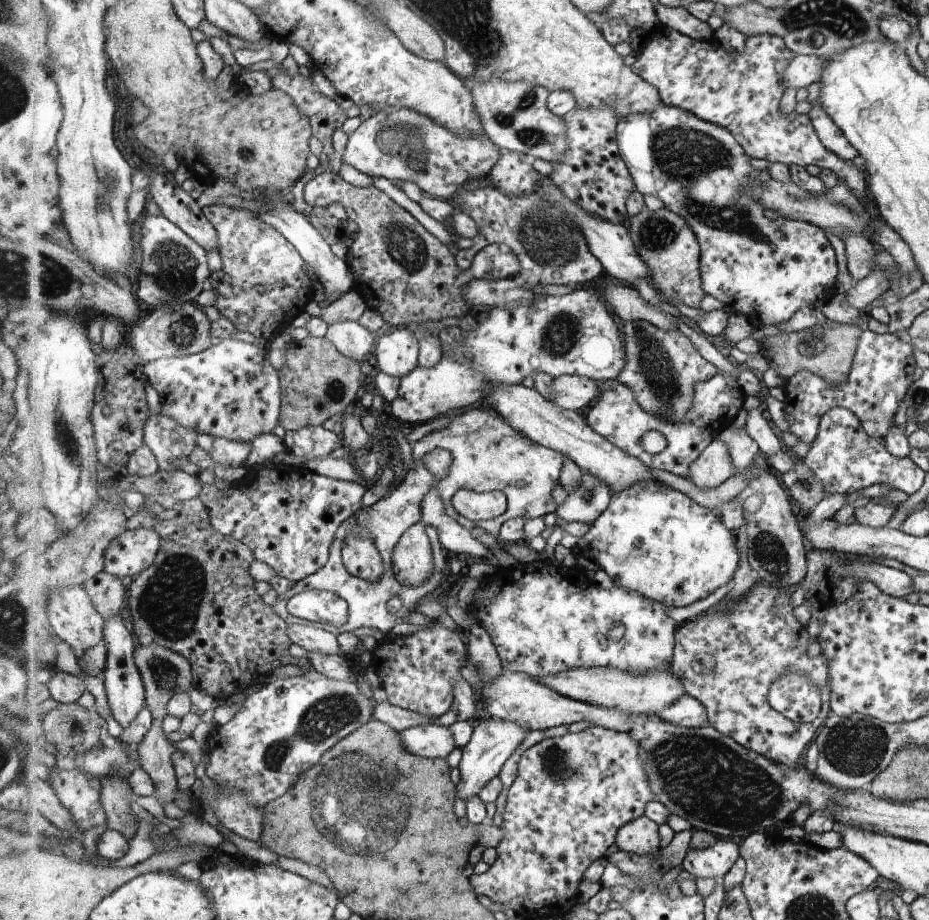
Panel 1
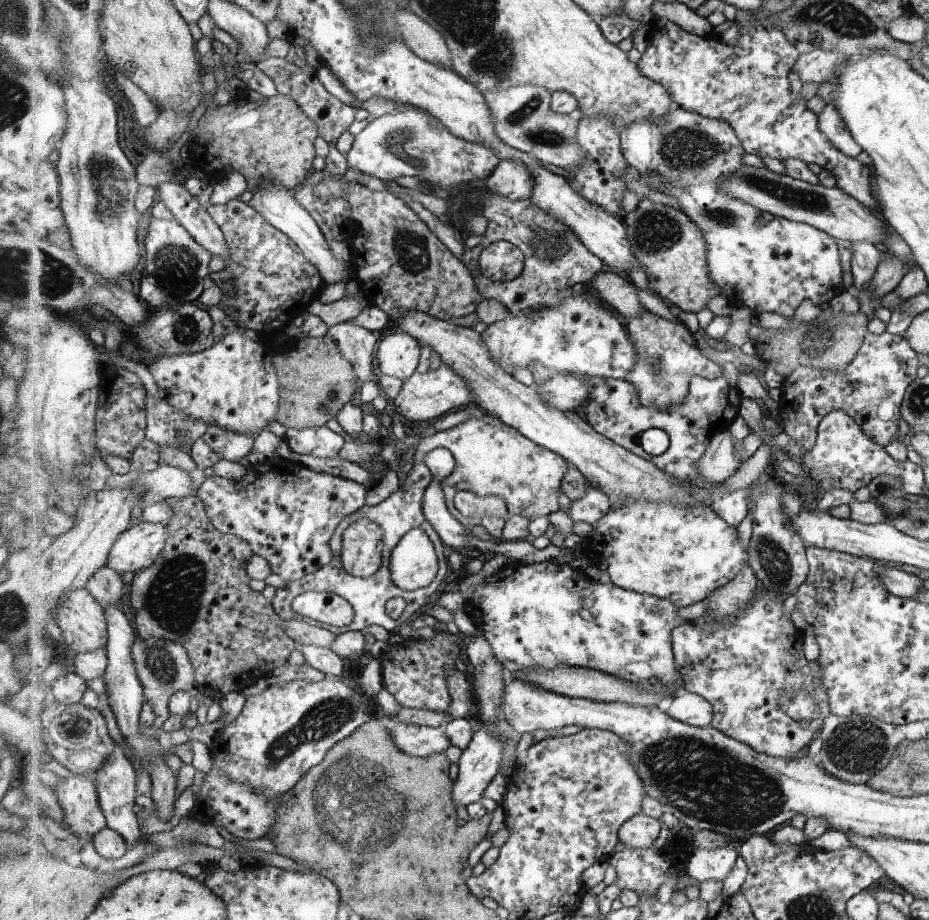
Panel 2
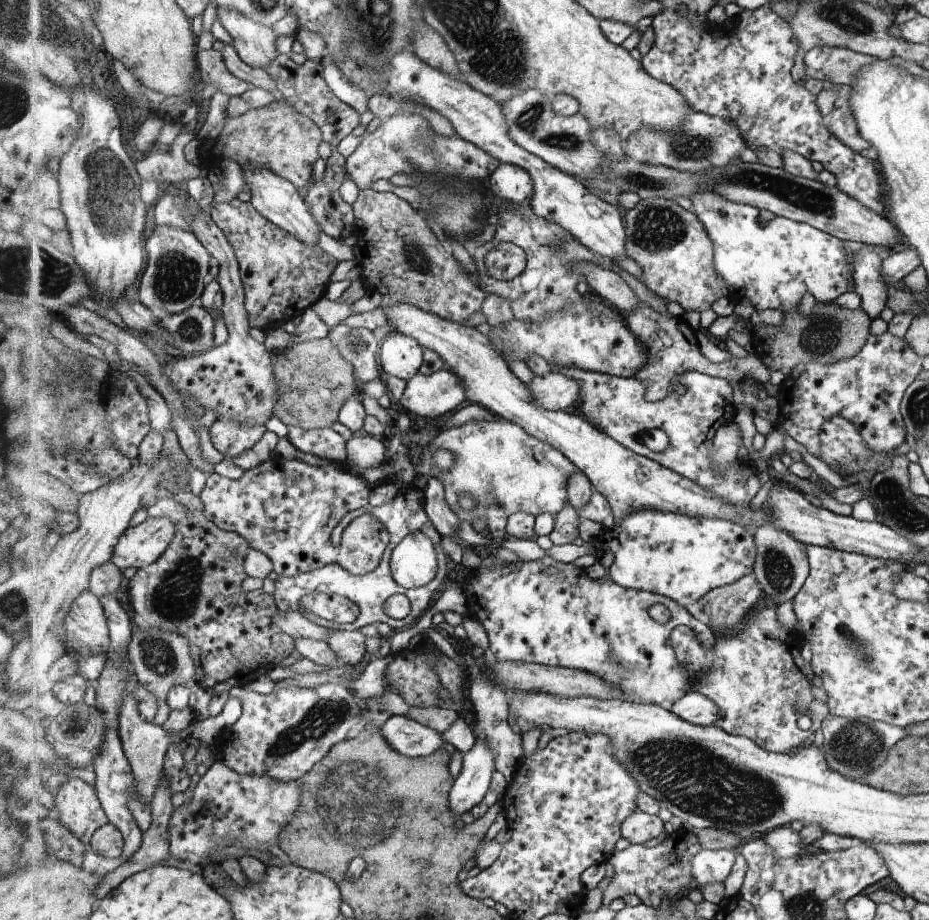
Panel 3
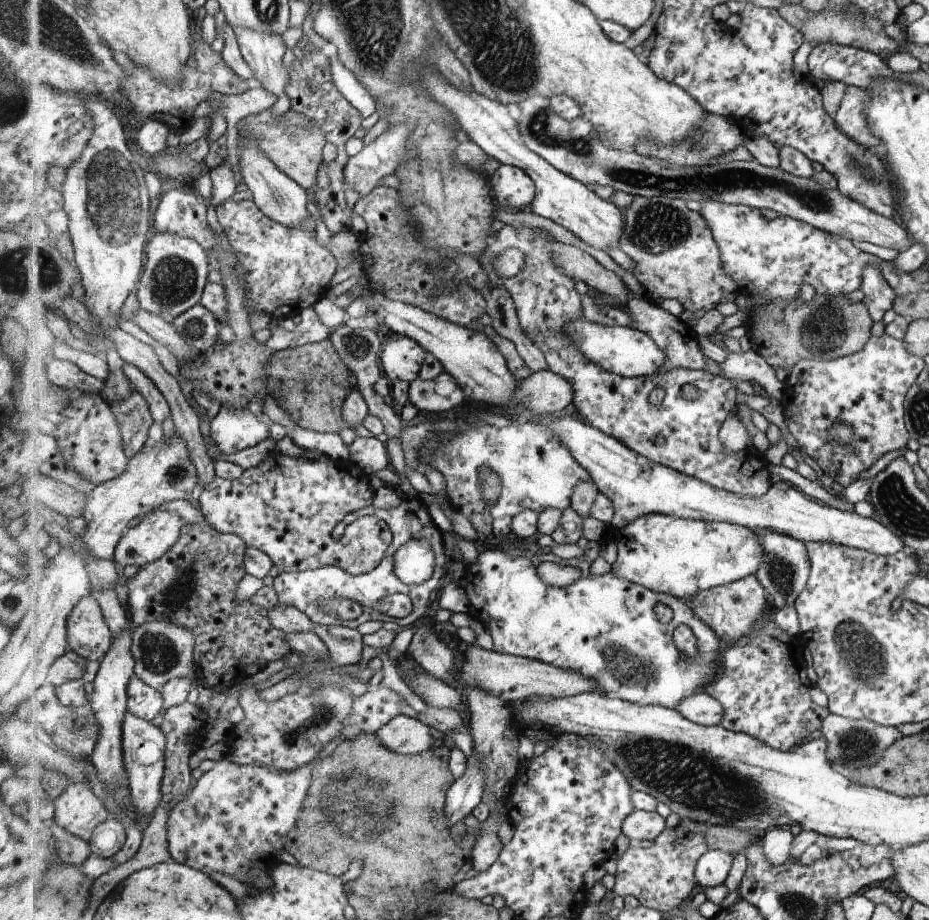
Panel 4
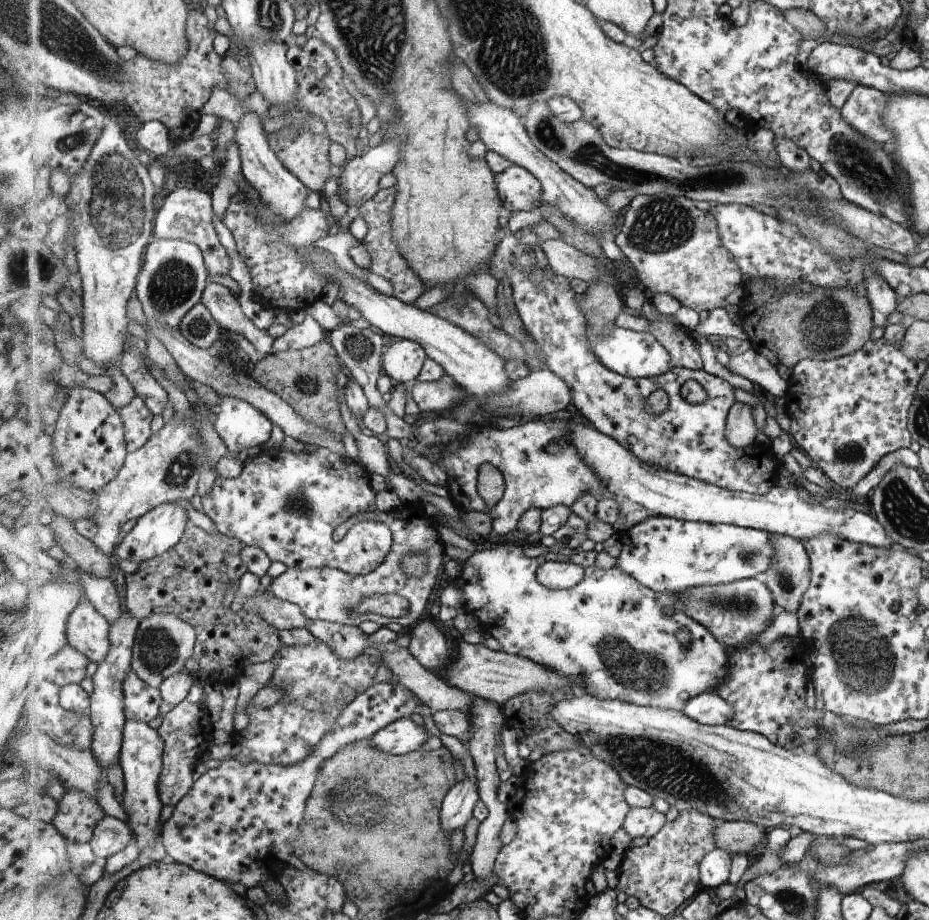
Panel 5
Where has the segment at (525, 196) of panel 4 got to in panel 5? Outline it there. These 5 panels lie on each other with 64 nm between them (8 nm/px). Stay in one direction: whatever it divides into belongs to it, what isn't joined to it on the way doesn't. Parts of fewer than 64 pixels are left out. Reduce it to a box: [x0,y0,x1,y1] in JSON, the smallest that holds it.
[496,165,542,212]

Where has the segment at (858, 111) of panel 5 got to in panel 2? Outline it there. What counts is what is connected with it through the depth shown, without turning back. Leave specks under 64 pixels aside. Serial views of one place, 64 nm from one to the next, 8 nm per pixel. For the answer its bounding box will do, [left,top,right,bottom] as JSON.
[820,101,864,158]

